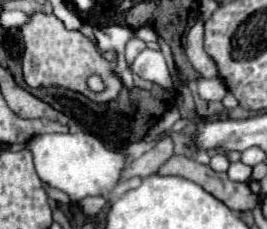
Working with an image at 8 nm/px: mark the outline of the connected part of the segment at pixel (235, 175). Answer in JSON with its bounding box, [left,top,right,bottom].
[227,161,251,181]

